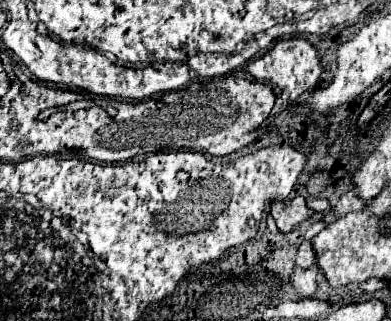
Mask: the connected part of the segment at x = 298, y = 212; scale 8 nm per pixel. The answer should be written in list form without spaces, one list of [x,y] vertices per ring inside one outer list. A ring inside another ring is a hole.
[[[293,197],[289,201],[277,201],[271,203],[271,217],[277,223],[277,229],[281,233],[289,233],[297,223],[309,219],[313,215],[313,211],[305,205],[303,197]]]

